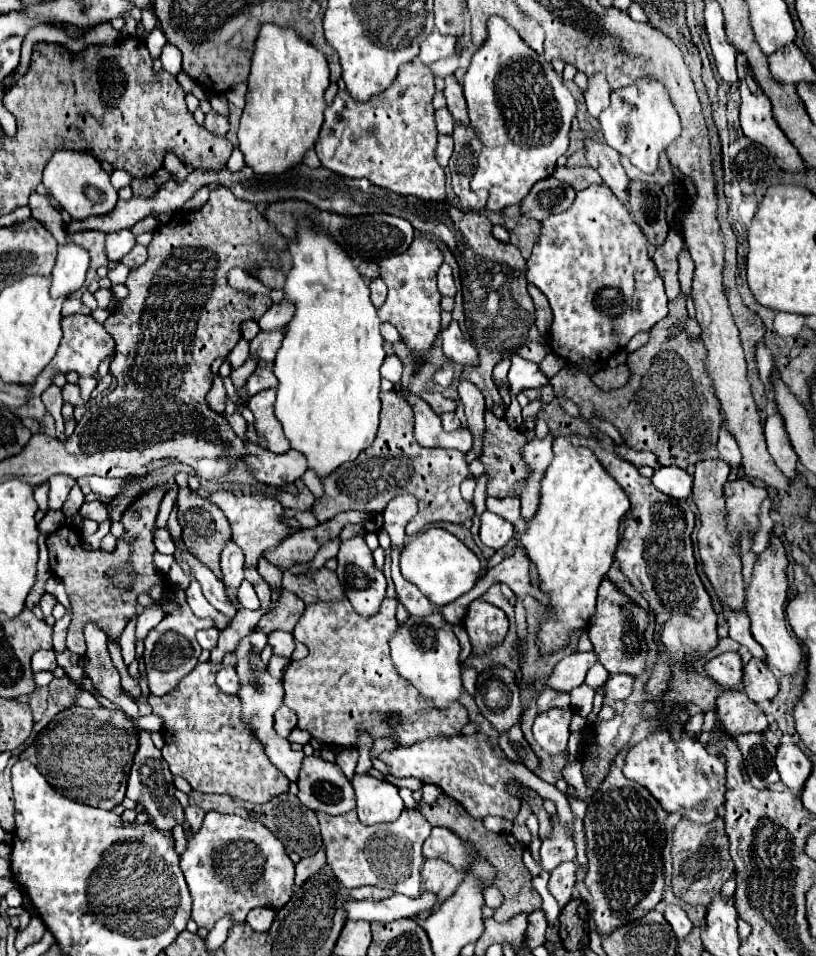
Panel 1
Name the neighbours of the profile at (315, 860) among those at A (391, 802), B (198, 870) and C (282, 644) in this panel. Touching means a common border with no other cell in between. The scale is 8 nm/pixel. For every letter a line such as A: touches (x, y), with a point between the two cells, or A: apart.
A: apart
B: touches (294, 876)
C: apart

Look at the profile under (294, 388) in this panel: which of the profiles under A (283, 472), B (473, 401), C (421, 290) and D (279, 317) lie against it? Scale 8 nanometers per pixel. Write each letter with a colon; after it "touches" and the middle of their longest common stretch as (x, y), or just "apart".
A: touches (303, 453)
B: apart
C: touches (379, 316)
D: touches (292, 313)

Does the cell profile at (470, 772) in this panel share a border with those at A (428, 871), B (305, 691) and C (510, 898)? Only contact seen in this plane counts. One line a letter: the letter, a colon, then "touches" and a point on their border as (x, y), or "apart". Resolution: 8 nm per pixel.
A: apart
B: touches (429, 739)
C: touches (461, 805)

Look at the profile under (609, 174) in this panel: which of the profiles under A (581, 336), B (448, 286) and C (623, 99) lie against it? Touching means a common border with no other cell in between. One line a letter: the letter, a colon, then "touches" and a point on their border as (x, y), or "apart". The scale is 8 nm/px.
A: touches (613, 193)
B: apart
C: touches (611, 147)

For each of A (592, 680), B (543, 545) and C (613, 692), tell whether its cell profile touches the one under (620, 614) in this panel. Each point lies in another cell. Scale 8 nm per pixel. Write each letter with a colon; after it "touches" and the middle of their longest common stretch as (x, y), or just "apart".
A: touches (604, 667)
B: touches (595, 600)
C: touches (623, 673)

